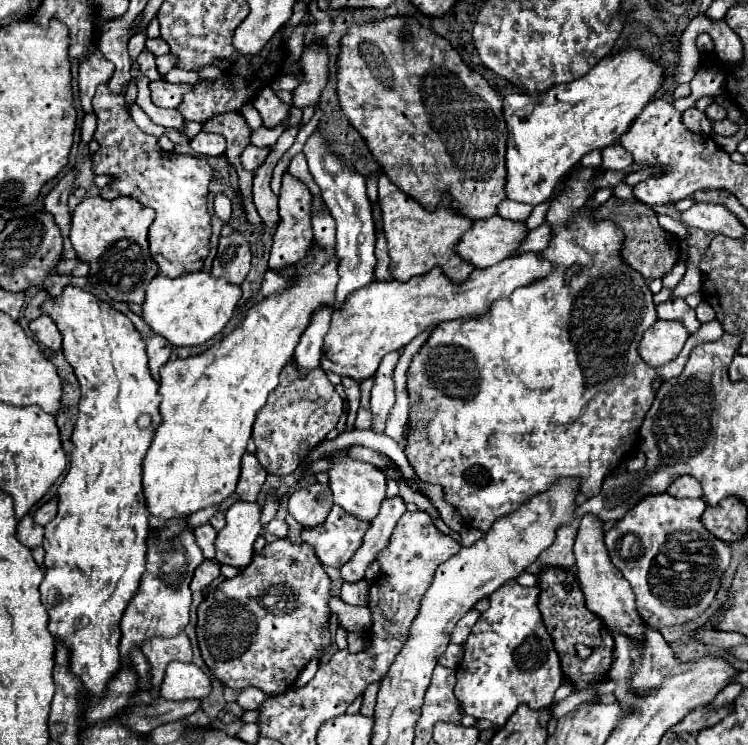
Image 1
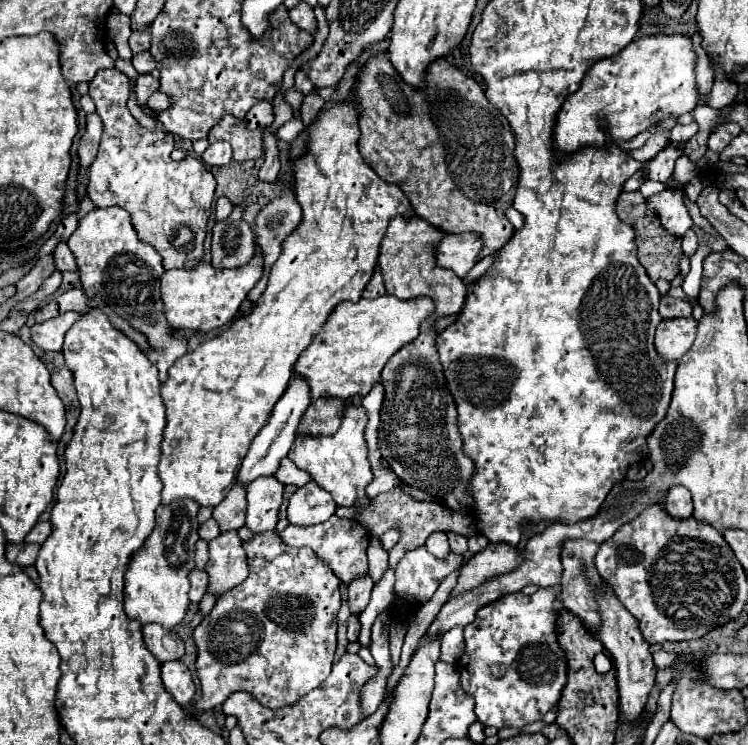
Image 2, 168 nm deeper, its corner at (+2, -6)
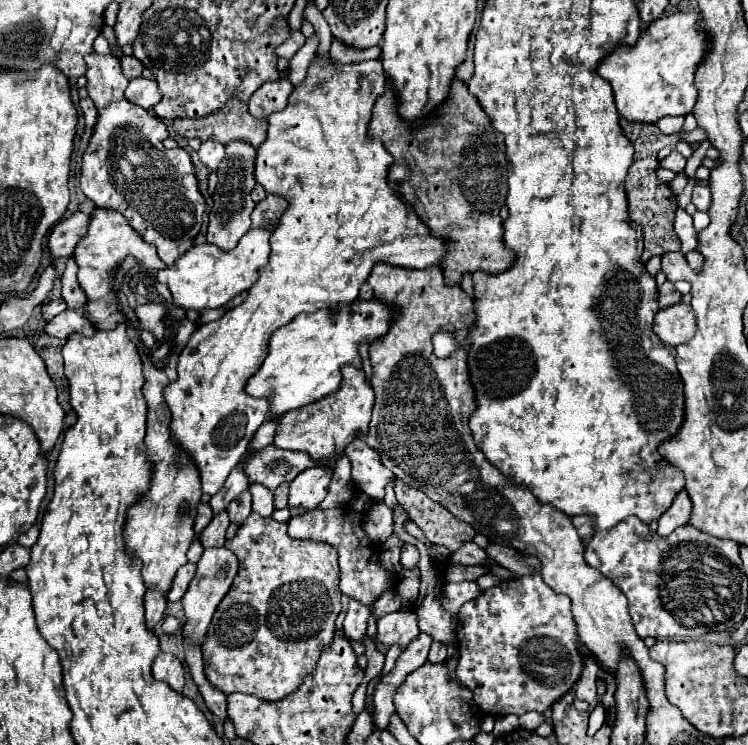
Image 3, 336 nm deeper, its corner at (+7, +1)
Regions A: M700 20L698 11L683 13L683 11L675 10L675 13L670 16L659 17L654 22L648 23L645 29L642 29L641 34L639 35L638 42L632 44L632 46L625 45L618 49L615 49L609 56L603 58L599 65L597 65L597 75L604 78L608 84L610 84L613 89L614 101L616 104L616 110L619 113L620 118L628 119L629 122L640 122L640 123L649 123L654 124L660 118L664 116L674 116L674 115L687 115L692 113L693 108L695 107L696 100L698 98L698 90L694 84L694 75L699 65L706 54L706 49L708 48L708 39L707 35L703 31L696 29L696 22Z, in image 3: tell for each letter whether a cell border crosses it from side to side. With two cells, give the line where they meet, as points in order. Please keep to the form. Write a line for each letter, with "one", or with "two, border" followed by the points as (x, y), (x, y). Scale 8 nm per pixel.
A: one

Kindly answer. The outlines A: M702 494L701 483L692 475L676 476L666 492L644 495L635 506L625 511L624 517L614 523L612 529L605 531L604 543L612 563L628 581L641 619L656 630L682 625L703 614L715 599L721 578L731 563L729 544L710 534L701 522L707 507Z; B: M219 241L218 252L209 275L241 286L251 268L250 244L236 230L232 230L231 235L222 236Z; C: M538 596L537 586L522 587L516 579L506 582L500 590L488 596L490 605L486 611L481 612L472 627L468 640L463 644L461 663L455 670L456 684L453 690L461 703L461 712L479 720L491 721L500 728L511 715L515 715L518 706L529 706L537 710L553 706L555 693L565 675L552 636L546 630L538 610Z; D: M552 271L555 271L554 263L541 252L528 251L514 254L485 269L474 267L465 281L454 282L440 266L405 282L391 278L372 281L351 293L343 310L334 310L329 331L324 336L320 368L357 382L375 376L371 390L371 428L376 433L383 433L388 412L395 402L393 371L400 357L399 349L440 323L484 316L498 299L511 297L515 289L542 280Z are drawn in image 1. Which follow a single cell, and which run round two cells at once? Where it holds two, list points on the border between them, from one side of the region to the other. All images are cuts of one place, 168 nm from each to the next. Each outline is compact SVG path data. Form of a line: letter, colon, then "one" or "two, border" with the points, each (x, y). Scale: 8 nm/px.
A: two, border (666, 492), (677, 497), (700, 498)
B: one
C: one
D: two, border (398, 350), (391, 350), (379, 362), (374, 373), (375, 375)

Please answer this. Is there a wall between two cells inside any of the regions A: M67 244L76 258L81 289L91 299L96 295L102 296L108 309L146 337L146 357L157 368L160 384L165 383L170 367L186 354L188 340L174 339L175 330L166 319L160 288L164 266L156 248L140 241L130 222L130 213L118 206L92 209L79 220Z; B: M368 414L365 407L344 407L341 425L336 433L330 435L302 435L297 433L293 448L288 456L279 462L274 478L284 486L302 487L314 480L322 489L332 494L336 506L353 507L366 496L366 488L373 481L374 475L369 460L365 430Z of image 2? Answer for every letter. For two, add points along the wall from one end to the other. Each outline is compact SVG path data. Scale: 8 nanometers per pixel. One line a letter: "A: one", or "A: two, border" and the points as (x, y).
A: one
B: two, border (286, 456), (307, 473), (311, 479)

